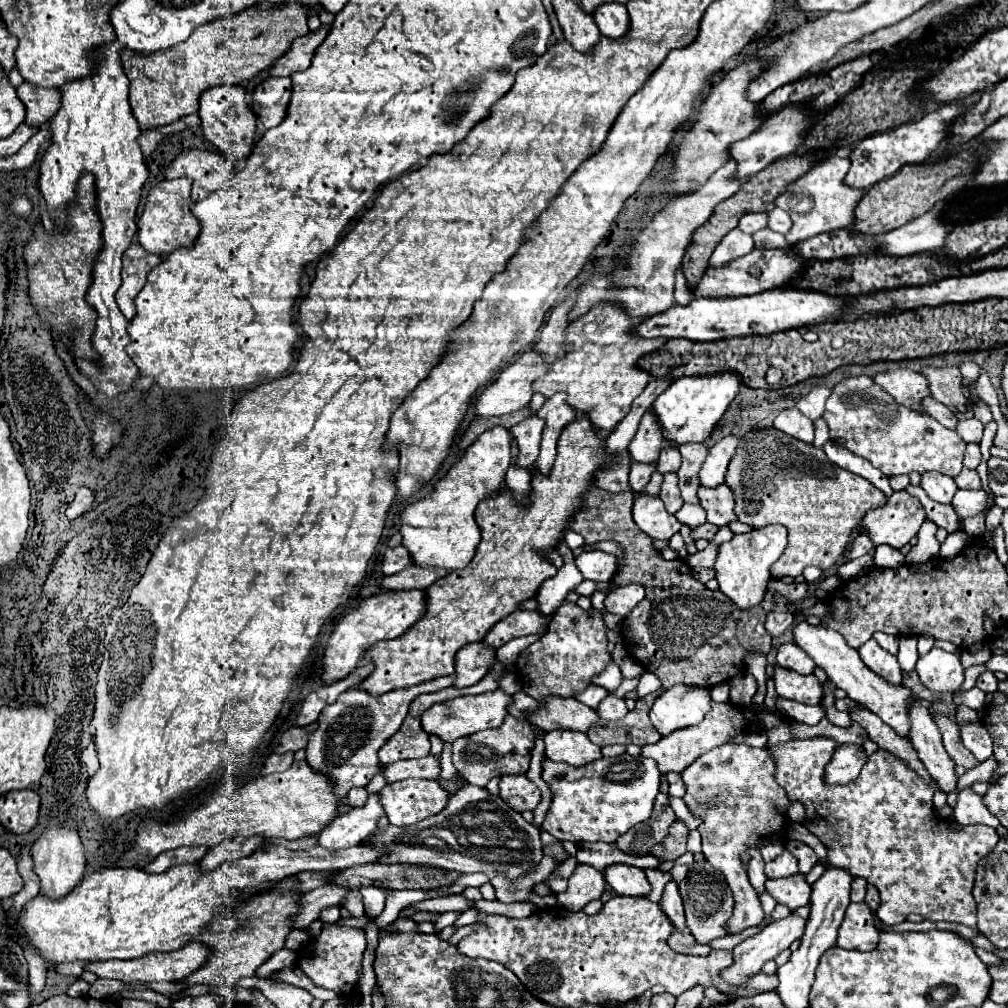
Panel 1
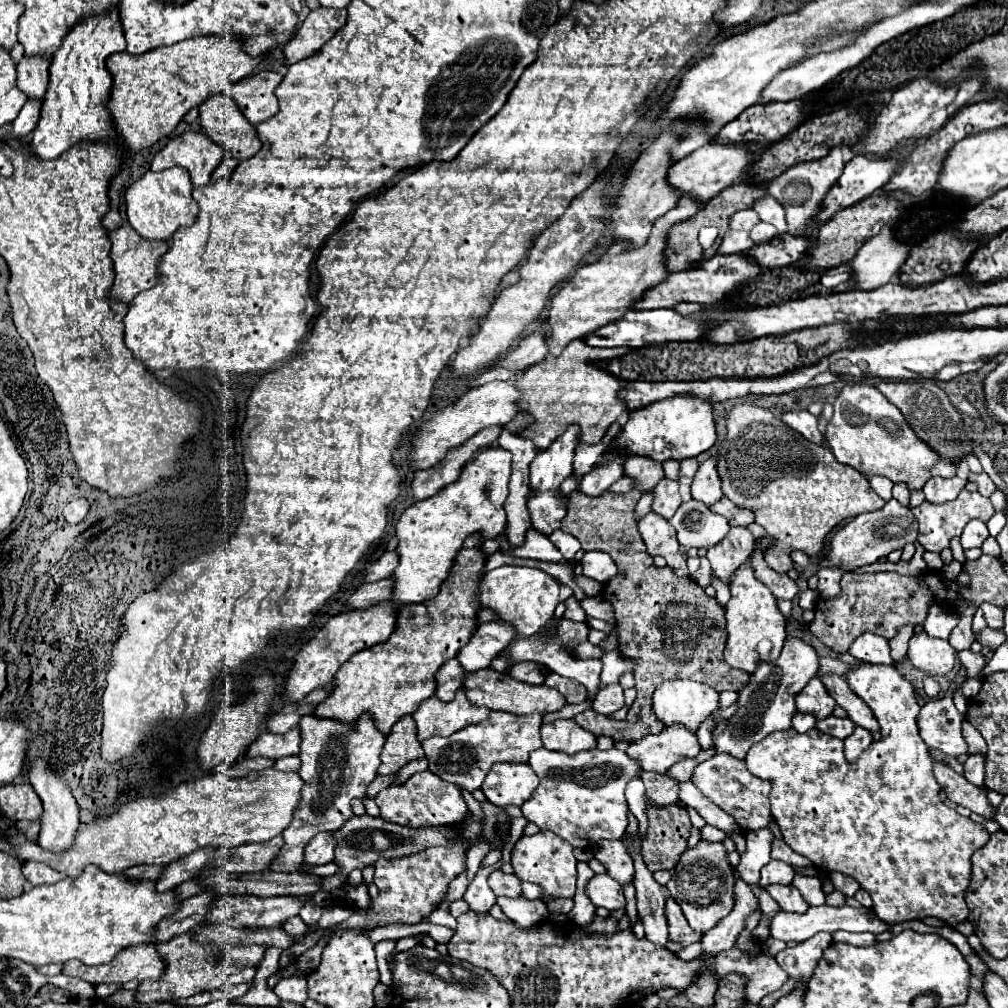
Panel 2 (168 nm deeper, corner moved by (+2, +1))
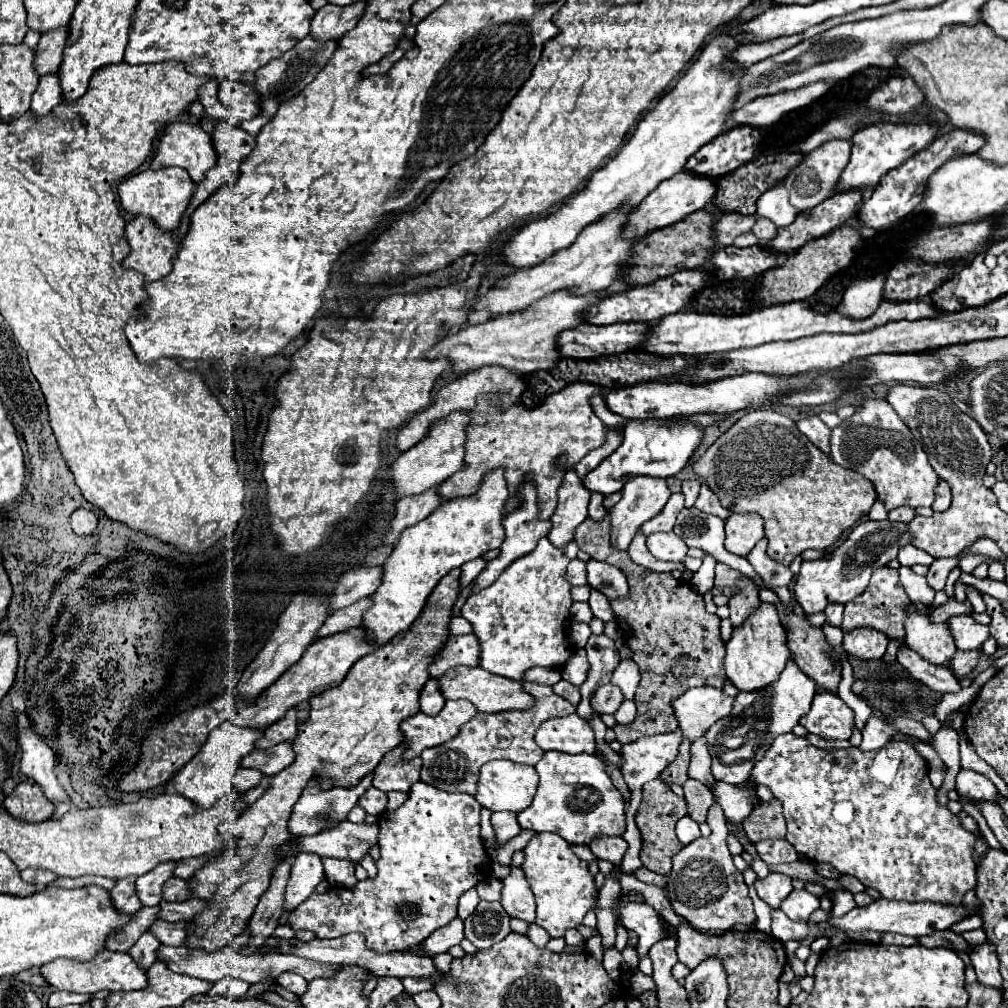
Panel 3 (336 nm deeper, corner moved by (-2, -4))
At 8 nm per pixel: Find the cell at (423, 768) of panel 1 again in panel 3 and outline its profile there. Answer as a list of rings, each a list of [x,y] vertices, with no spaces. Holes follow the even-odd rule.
[[[374,786],[358,800],[358,806],[362,806],[372,816],[380,816],[386,810],[386,804],[388,804],[386,794]]]

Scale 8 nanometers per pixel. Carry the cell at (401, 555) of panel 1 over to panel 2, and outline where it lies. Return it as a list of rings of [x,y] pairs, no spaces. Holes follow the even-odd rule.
[[[386,551],[378,561],[374,561],[366,573],[364,573],[364,581],[366,583],[372,583],[372,581],[380,581],[380,579],[386,579],[394,573],[398,565],[398,553],[396,551]]]

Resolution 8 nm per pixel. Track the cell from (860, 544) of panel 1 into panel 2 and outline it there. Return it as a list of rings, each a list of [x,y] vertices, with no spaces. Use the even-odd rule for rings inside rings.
[[[824,567],[818,573],[818,593],[824,599],[832,599],[842,593],[840,589],[840,579],[842,579],[842,569],[838,567]]]

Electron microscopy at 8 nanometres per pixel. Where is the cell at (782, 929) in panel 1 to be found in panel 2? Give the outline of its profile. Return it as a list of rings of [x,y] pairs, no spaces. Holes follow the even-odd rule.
[[[822,905],[822,907],[810,907],[806,913],[802,915],[794,915],[794,913],[786,913],[786,911],[780,911],[774,921],[772,921],[772,937],[774,939],[780,939],[780,941],[806,941],[810,937],[814,937],[816,933],[820,931],[826,931],[826,933],[834,933],[834,931],[870,931],[870,933],[884,933],[888,931],[892,925],[888,923],[882,923],[872,909],[854,909],[854,907],[848,907],[848,905],[842,905],[842,907],[828,907],[828,905]]]

